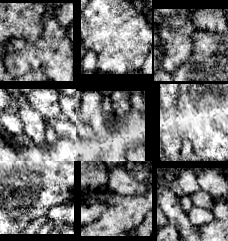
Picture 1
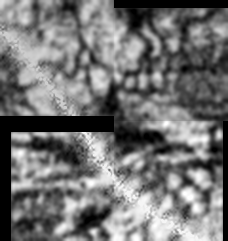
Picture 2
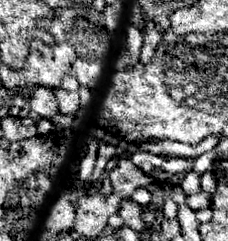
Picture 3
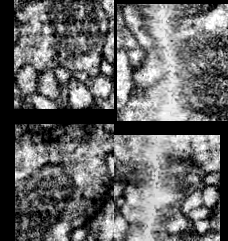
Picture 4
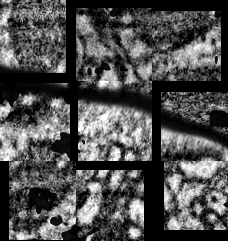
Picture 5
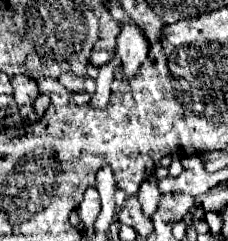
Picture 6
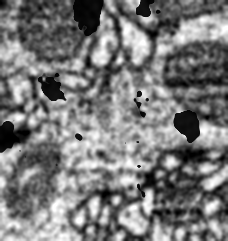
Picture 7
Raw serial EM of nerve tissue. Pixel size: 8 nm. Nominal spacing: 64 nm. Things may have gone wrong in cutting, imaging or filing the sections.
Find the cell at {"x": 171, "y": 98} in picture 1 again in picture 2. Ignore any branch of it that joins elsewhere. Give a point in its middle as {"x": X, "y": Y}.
{"x": 159, "y": 69}

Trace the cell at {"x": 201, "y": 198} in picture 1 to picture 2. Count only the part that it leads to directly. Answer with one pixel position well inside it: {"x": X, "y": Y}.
{"x": 189, "y": 195}

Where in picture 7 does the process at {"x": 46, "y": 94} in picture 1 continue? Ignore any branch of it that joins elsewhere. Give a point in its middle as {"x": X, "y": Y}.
{"x": 20, "y": 88}

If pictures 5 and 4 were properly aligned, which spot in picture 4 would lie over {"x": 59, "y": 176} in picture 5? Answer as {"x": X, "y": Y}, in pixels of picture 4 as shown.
{"x": 56, "y": 197}

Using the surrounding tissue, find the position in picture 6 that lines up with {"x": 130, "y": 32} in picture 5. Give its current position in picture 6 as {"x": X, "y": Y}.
{"x": 143, "y": 5}

